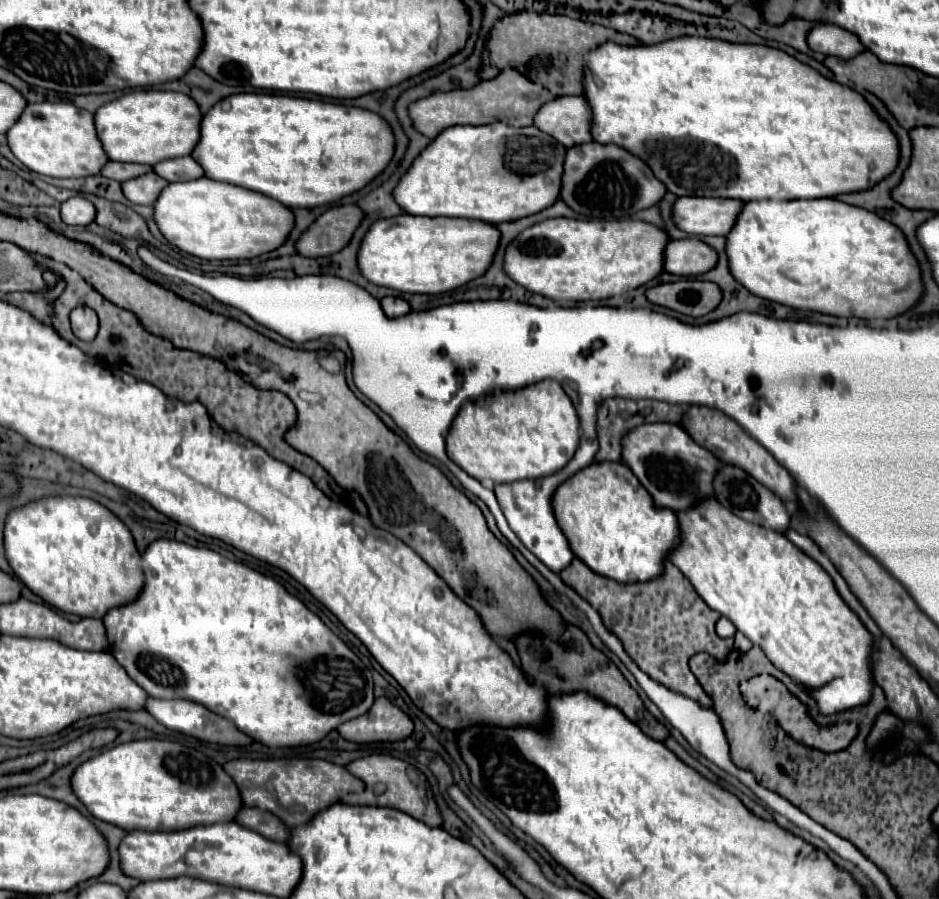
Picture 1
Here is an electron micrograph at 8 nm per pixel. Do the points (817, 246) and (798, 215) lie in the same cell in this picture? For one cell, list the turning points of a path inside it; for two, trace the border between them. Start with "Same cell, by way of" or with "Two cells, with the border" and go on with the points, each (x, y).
Same cell, by way of (822, 223)

